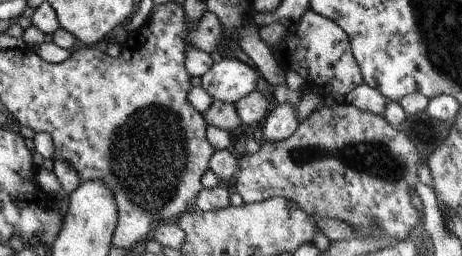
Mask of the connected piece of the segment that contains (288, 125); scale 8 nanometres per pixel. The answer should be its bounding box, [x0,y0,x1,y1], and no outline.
[261,102,299,143]

